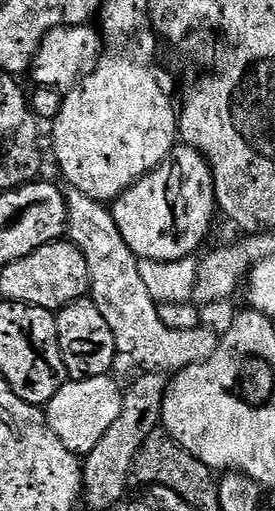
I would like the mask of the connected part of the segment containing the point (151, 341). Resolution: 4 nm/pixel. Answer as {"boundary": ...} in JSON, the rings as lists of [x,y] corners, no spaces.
{"boundary":[[[66,192],[66,230],[69,243],[84,254],[90,271],[90,291],[94,304],[104,314],[104,322],[114,335],[119,353],[139,364],[147,373],[177,374],[183,368],[209,360],[214,353],[216,335],[209,326],[196,330],[168,330],[160,322],[158,304],[148,294],[140,278],[139,259],[124,242],[114,221],[114,213],[103,201],[93,200],[83,192]]]}

